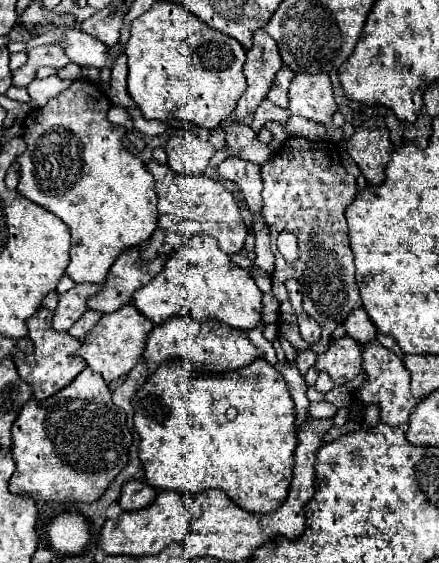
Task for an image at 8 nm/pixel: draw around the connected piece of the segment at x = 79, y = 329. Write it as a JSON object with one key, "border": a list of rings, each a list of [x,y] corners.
{"border":[[[88,309],[76,323],[74,323],[74,327],[68,331],[72,337],[76,337],[76,339],[84,339],[84,335],[96,325],[96,321],[102,317],[102,313],[100,311],[94,311],[94,309]]]}

